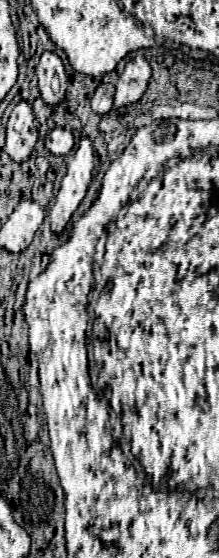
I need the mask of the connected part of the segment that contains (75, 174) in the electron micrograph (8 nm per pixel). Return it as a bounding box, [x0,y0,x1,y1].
[50,136,94,234]

